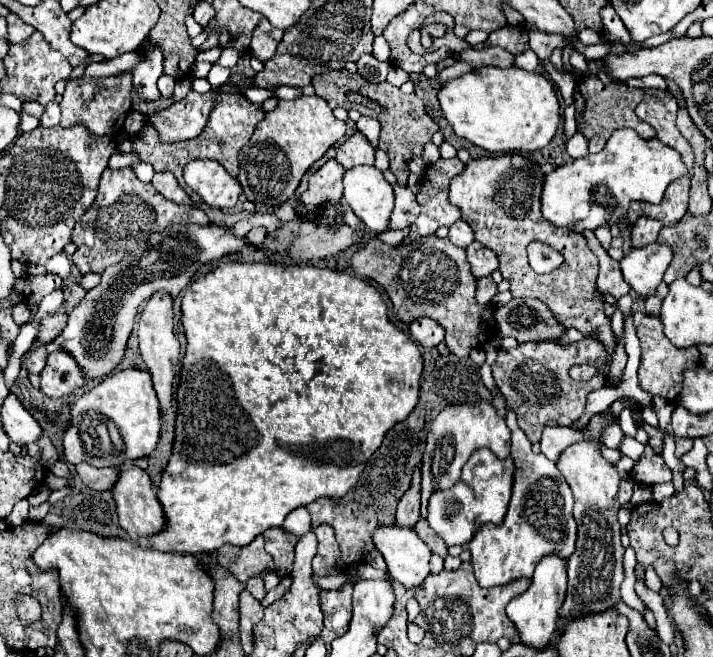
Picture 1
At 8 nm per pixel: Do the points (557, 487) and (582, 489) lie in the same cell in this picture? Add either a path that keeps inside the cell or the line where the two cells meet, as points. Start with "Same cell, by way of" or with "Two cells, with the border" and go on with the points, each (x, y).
Two cells, with the border (555, 462), (557, 470), (561, 472), (567, 484), (569, 484), (574, 498), (573, 516), (578, 528), (576, 544)

